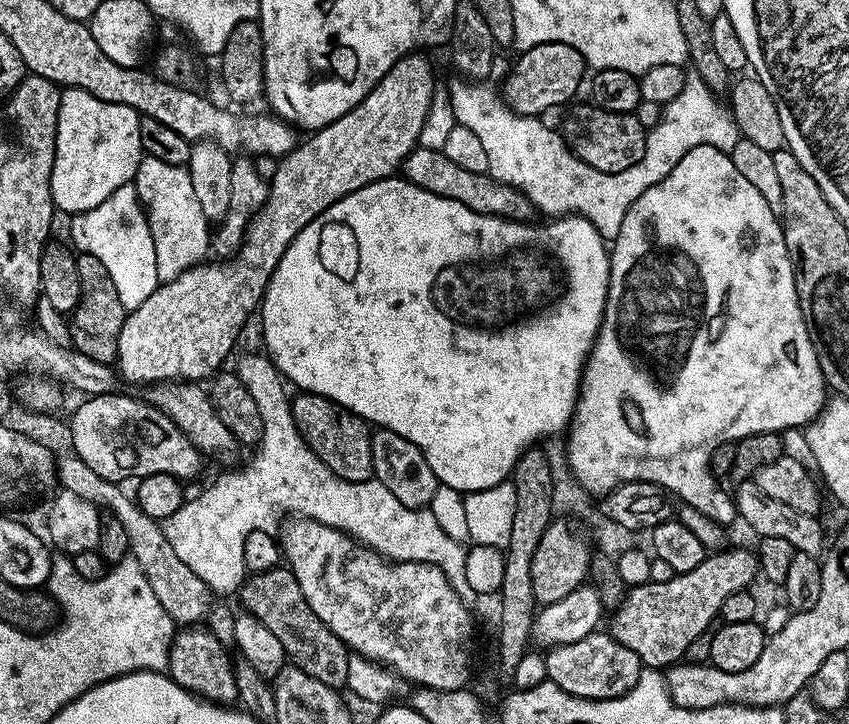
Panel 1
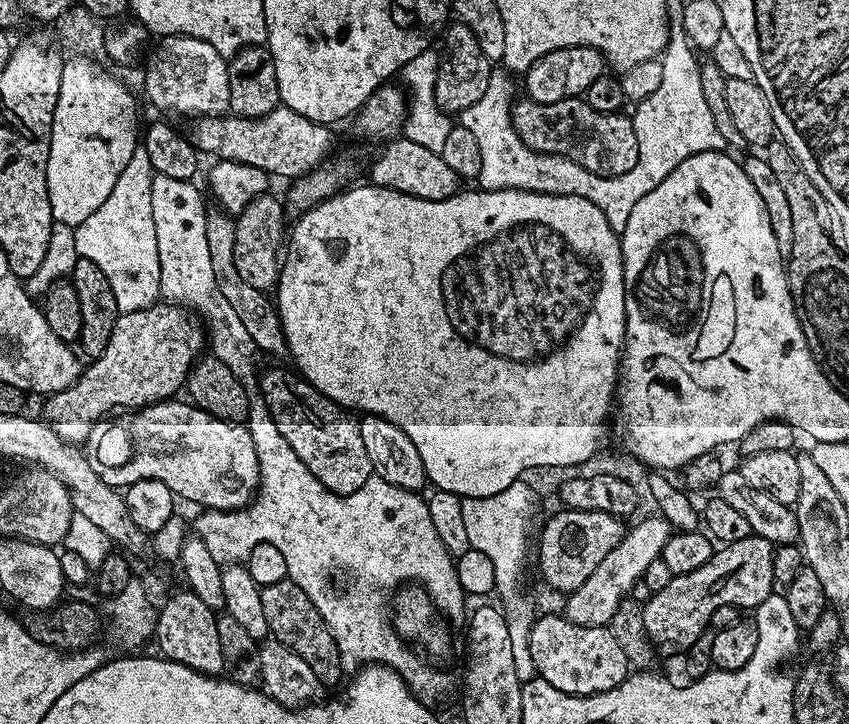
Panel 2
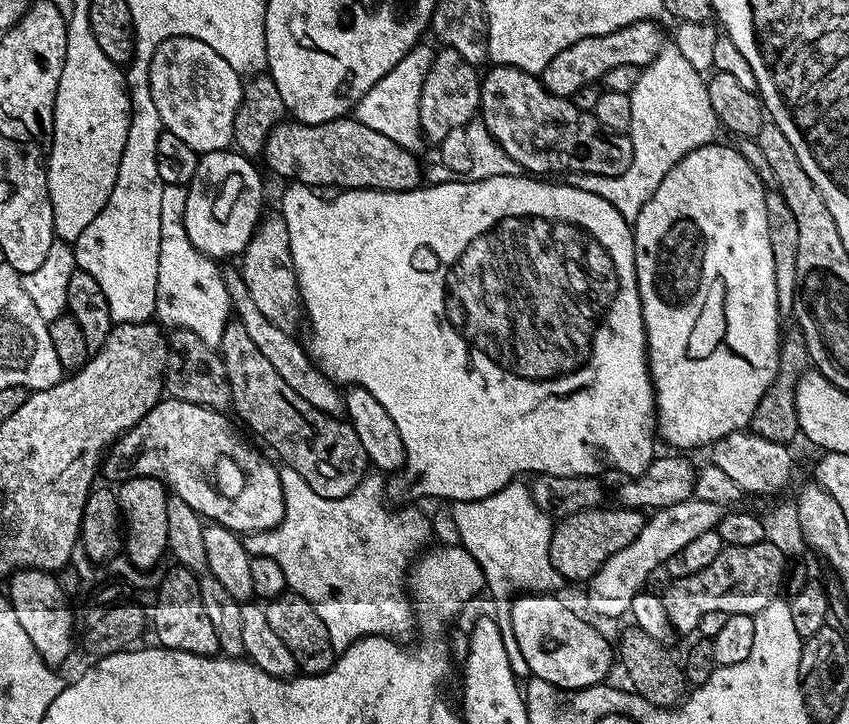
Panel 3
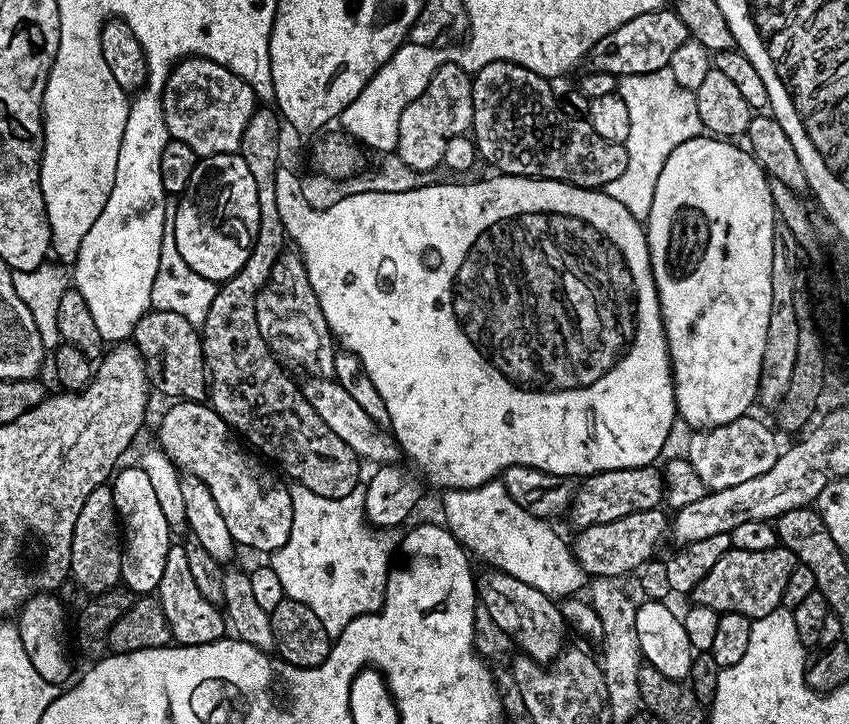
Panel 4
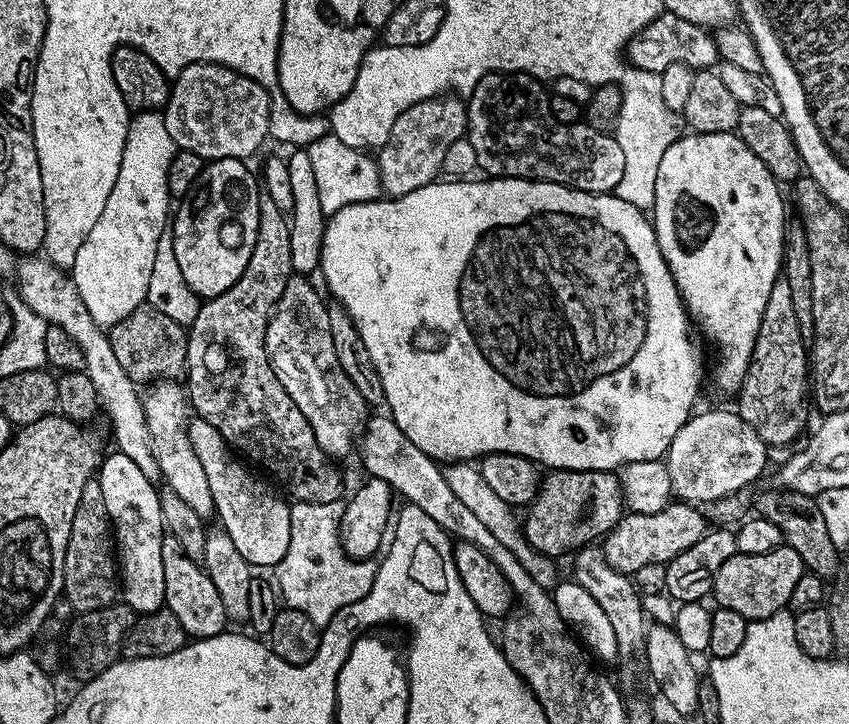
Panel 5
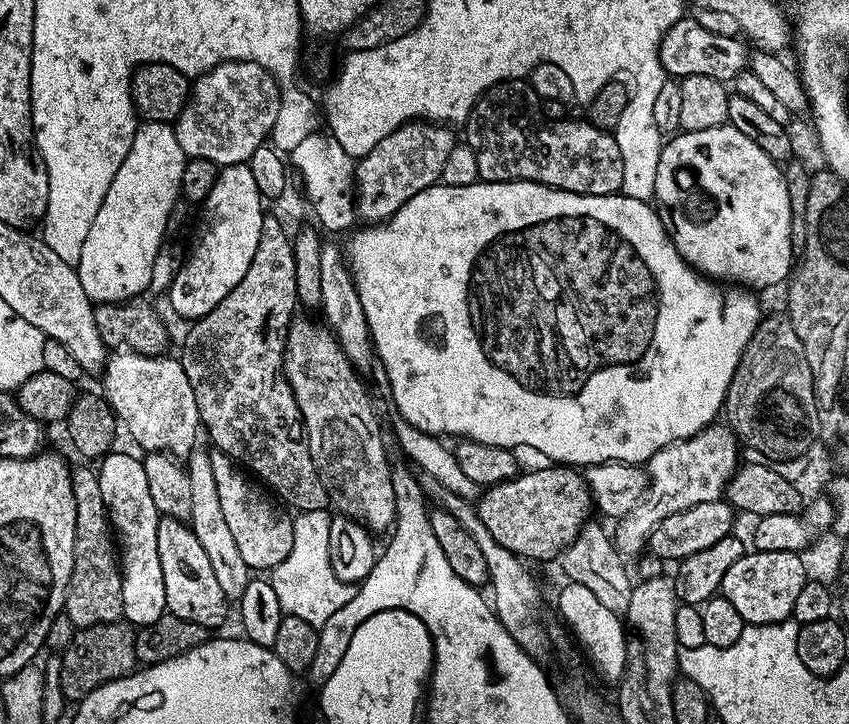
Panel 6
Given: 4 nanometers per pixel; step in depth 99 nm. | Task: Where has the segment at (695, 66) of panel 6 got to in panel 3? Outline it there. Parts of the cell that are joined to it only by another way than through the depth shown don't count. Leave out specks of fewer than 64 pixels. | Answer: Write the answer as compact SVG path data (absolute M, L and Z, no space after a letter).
M639 20L610 34L587 36L574 42L574 46L566 46L562 54L554 54L554 58L550 58L550 66L543 70L545 90L553 92L555 96L570 98L582 90L582 86L603 81L607 72L618 66L634 66L638 69L647 67L654 62L666 41L666 35L658 25L656 20Z

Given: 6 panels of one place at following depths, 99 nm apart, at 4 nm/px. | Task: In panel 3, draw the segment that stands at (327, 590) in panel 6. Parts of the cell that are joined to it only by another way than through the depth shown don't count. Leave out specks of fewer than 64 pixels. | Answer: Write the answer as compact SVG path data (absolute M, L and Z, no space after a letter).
M287 466L280 468L280 481L284 495L284 517L278 527L263 533L262 552L278 562L288 586L308 590L304 588L310 587L312 580L340 580L340 604L332 604L336 600L332 592L308 590L303 593L306 602L316 605L318 618L322 618L322 623L326 625L337 654L345 652L363 636L404 638L400 636L414 628L414 608L406 591L406 577L414 561L425 551L424 543L433 539L431 519L415 512L412 506L401 507L401 512L391 512L386 503L385 477L376 472L365 475L364 481L340 500L327 500L309 494L308 483L301 478L298 470Z

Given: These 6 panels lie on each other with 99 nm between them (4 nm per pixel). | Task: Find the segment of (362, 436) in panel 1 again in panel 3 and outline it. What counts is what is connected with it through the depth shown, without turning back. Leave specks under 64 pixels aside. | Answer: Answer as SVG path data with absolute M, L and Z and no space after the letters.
M229 323L218 351L224 359L226 378L230 382L231 411L236 411L240 415L239 423L244 423L254 435L261 436L284 459L287 467L298 470L308 483L311 495L340 500L364 481L370 468L368 455L362 450L362 442L352 425L343 419L332 418L327 421L327 428L321 413L312 408L306 398L298 398L298 394L282 382L278 370L262 358L250 334L246 334L246 326Z

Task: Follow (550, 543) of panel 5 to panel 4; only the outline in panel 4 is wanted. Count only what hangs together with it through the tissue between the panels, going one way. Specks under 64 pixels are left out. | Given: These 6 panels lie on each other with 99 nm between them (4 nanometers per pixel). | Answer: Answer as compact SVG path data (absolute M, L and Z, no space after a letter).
M655 467L647 468L609 468L605 472L596 472L583 477L584 484L575 489L572 497L570 517L573 529L589 528L602 522L618 522L626 514L638 514L642 510L660 508L664 500L664 482Z

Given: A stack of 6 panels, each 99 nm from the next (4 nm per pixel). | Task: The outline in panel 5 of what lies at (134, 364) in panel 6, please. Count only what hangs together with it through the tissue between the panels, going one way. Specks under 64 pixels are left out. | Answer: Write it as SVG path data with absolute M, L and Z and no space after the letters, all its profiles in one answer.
M163 378L149 383L147 388L148 393L145 391L142 396L144 413L163 483L178 494L196 514L203 518L211 517L216 511L214 494L210 490L210 478L206 478L206 470L202 462L198 462L198 454L194 454L190 431L190 401L185 389L177 381Z

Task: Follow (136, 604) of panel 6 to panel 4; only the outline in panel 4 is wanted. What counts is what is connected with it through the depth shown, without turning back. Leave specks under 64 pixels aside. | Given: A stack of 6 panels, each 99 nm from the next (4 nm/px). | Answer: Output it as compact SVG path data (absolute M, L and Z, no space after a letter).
M138 466L123 468L121 467L110 480L116 515L122 525L120 579L129 593L152 594L159 589L162 582L162 569L166 566L166 554L173 546L174 533L162 514L146 470Z

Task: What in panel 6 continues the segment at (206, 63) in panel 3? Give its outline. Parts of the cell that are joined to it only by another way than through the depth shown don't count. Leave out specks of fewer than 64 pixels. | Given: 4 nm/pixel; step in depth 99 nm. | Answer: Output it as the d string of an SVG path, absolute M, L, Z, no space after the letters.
M228 60L224 64L219 64L213 68L201 71L199 75L191 81L190 91L188 93L188 101L182 110L182 114L174 122L176 129L176 137L178 138L178 146L182 146L185 157L188 158L206 158L210 162L214 162L218 166L230 164L247 164L250 157L254 154L254 150L258 150L260 144L265 143L272 135L272 127L274 122L280 119L280 85L276 79L270 75L262 66L258 66L249 60Z

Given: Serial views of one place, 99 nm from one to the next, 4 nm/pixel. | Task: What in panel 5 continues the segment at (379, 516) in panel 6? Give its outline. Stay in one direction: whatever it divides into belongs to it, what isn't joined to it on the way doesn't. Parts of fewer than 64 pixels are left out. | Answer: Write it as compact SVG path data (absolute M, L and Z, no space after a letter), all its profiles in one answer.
M296 274L289 280L286 290L282 290L282 298L278 298L276 309L266 326L266 350L278 382L282 382L294 406L298 406L298 410L302 410L302 414L310 422L318 446L333 461L340 462L339 460L346 459L351 452L353 455L358 437L363 433L364 425L370 416L370 410L364 401L365 393L358 386L354 386L354 382L350 382L346 370L342 370L338 362L330 330L328 304L316 293L316 288L310 281L312 280Z

